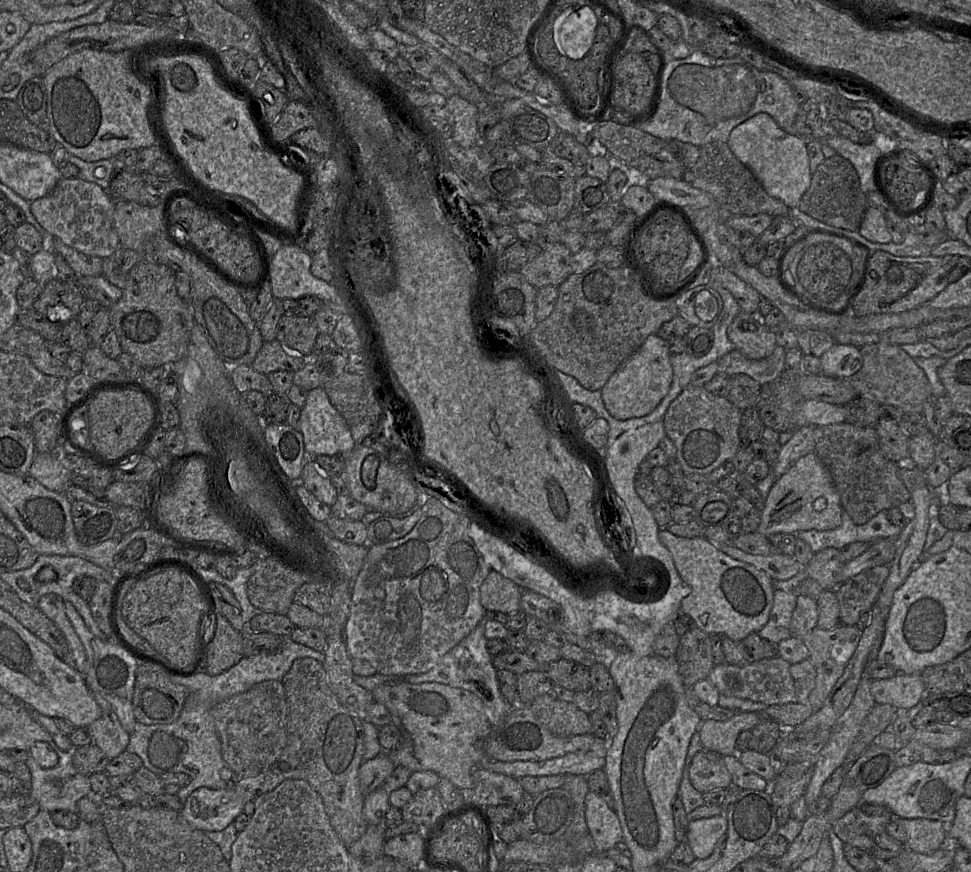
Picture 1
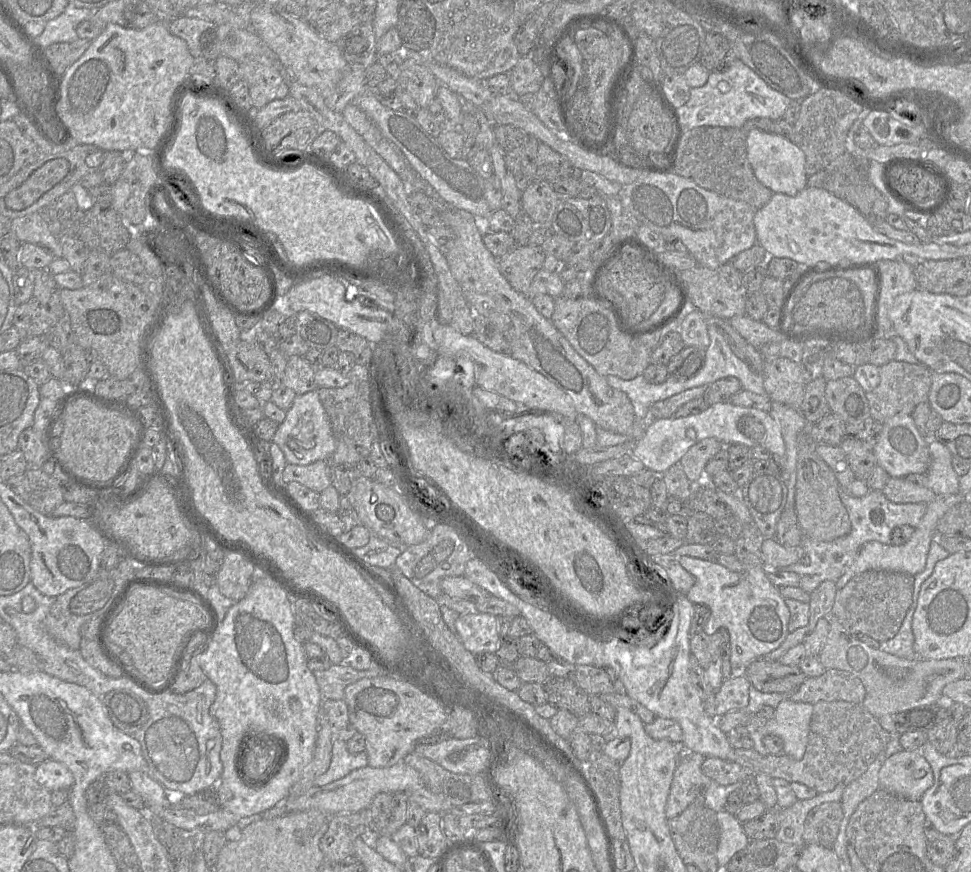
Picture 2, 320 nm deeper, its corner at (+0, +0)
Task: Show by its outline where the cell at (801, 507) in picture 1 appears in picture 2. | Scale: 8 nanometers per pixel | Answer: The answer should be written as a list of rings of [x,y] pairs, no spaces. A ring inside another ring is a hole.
[[[679,556],[679,563],[695,579],[686,597],[692,604],[702,604],[710,609],[710,618],[703,633],[714,634],[720,627],[725,627],[730,636],[730,660],[734,672],[742,672],[752,661],[767,656],[776,650],[789,634],[789,608],[779,592],[779,588],[772,584],[767,576],[765,566],[746,567],[734,572],[710,560],[703,560],[689,556]]]

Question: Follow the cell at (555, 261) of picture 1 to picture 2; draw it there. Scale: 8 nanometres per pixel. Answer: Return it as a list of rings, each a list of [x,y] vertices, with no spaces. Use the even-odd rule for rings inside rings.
[[[541,246],[516,247],[498,258],[498,265],[513,289],[528,294],[531,282],[542,269],[545,258]]]

